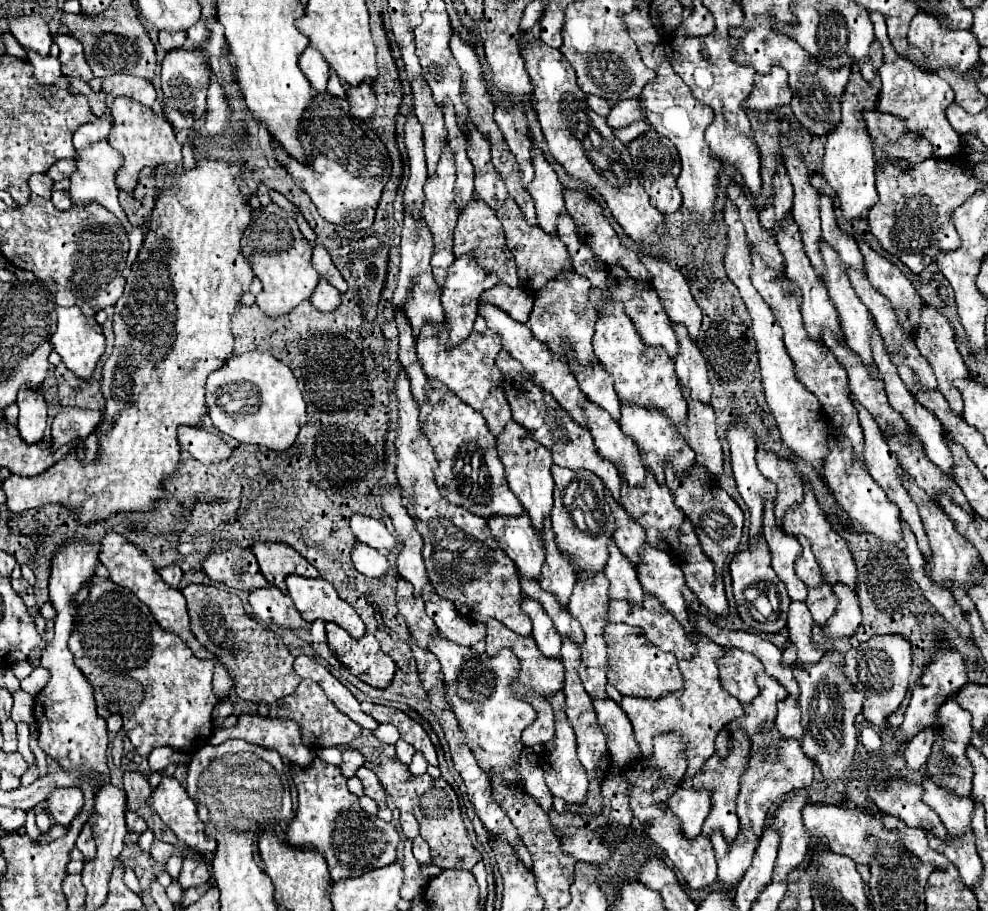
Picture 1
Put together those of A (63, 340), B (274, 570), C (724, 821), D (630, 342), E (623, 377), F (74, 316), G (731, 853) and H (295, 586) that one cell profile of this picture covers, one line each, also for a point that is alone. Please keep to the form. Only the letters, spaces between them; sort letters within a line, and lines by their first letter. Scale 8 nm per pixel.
A F
B
C
D E
G
H

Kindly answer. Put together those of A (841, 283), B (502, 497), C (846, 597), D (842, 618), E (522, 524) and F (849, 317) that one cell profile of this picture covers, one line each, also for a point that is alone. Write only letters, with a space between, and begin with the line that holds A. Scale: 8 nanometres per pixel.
A F
B
C D
E

